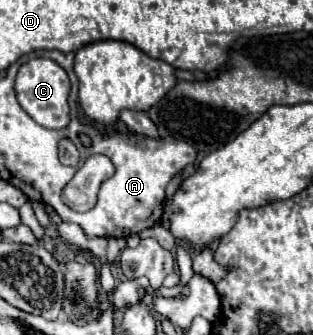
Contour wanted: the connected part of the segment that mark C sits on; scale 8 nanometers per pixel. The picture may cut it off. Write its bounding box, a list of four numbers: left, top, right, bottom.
[16,58,70,130]

